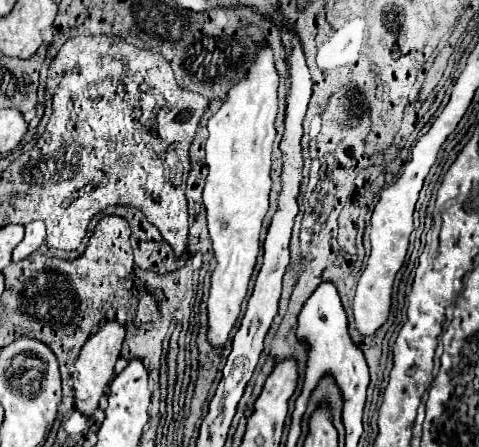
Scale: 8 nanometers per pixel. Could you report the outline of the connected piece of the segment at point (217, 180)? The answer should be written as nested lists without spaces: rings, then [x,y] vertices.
[[[249,28],[253,40],[263,46],[257,54],[257,64],[247,72],[245,80],[237,82],[225,104],[209,118],[207,166],[209,176],[203,188],[203,204],[207,210],[207,228],[213,244],[217,266],[211,274],[211,290],[207,300],[207,340],[213,348],[223,348],[231,328],[235,326],[241,302],[247,294],[249,278],[259,252],[259,232],[269,208],[271,190],[271,150],[275,142],[277,116],[277,86],[273,52],[263,44],[263,32]]]

